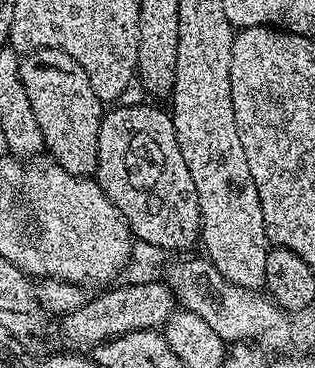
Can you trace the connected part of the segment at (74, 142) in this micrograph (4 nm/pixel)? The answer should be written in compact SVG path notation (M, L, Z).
M34 49L21 57L21 78L23 87L27 87L27 99L31 99L31 111L35 111L35 119L39 123L39 131L43 131L45 149L48 156L56 164L76 177L88 177L97 172L97 148L99 147L99 127L103 116L103 102L95 95L91 87L91 79L87 79L87 71L58 49Z

